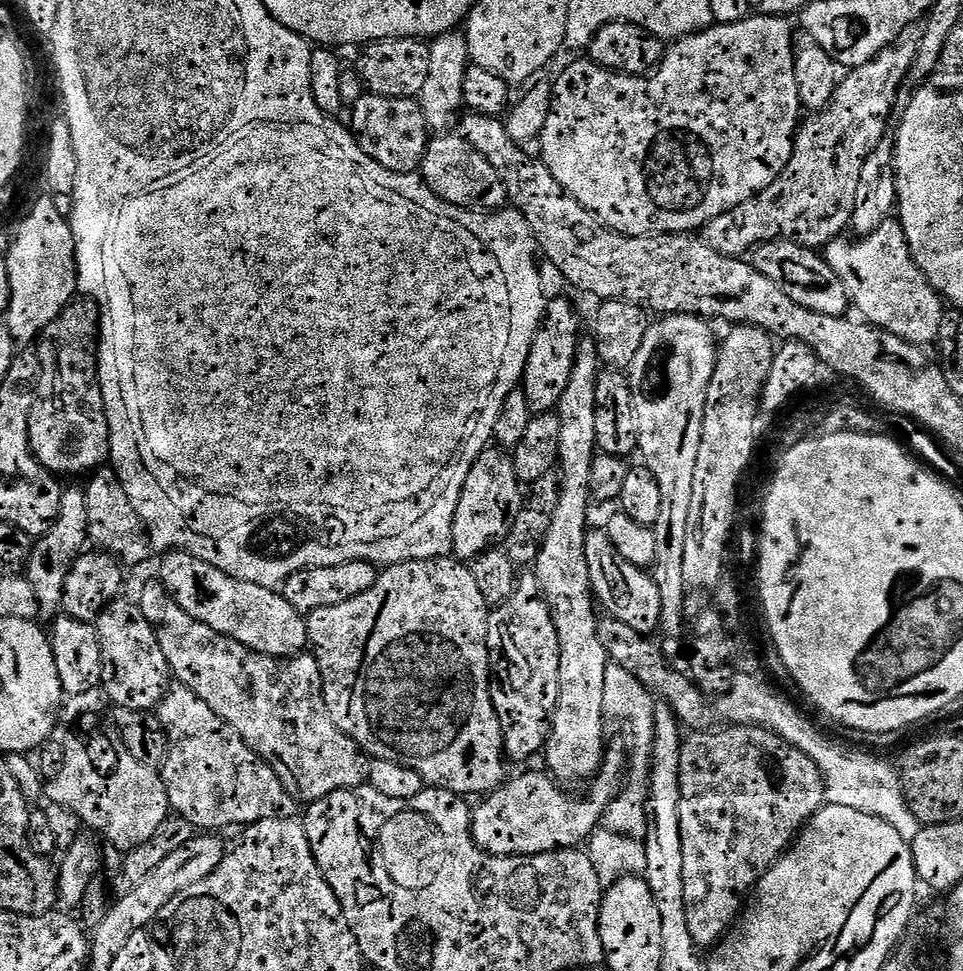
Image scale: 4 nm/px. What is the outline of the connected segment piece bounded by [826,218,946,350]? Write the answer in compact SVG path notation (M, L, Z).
M889 218L863 241L864 256L856 252L848 260L847 252L833 247L826 259L834 274L848 287L850 304L861 312L863 319L876 328L886 330L917 348L931 349L939 341L945 301L914 262L912 251L904 240L904 229L895 219Z

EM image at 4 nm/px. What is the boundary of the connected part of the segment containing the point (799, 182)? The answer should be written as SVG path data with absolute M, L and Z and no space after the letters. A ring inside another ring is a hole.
M911 24L890 47L879 52L870 62L866 62L866 66L858 66L849 71L846 79L837 86L831 104L819 114L809 115L800 124L793 146L793 156L780 177L752 200L747 200L742 206L714 218L703 228L702 239L710 246L710 250L718 250L718 254L740 258L751 253L759 244L771 240L789 240L803 248L820 250L823 249L823 244L831 245L831 240L843 228L847 229L851 225L863 162L870 158L876 148L885 143L884 135L887 132L889 135L888 119L891 118L892 111L893 116L897 111L896 95L899 94L904 79L909 79L923 32L923 25Z

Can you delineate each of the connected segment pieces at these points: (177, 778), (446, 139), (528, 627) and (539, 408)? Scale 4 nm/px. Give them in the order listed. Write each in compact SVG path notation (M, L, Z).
M183 686L173 687L160 701L158 715L170 745L168 758L162 765L168 803L171 811L186 823L200 828L196 830L239 829L263 820L290 820L297 815L298 801L284 789L278 774L198 694Z
M440 134L429 139L428 149L419 171L425 189L437 201L444 201L445 204L452 205L456 210L467 210L466 208L503 209L509 203L508 192L504 189L504 182L494 170L494 166L490 166L490 162L486 162L486 158L482 158L482 154L478 154L478 150L469 146L463 136L450 135Z
M522 575L504 602L488 614L488 663L492 673L492 701L498 722L504 727L504 754L509 761L528 760L548 743L550 721L560 697L560 647L554 618L544 601L544 593L535 575Z
M549 299L544 305L544 317L540 323L538 334L530 346L530 354L526 358L522 392L524 388L524 400L536 414L548 414L559 405L562 394L566 394L566 382L570 382L570 370L574 370L574 358L576 347L580 345L582 333L580 333L580 316L576 308L568 300Z

